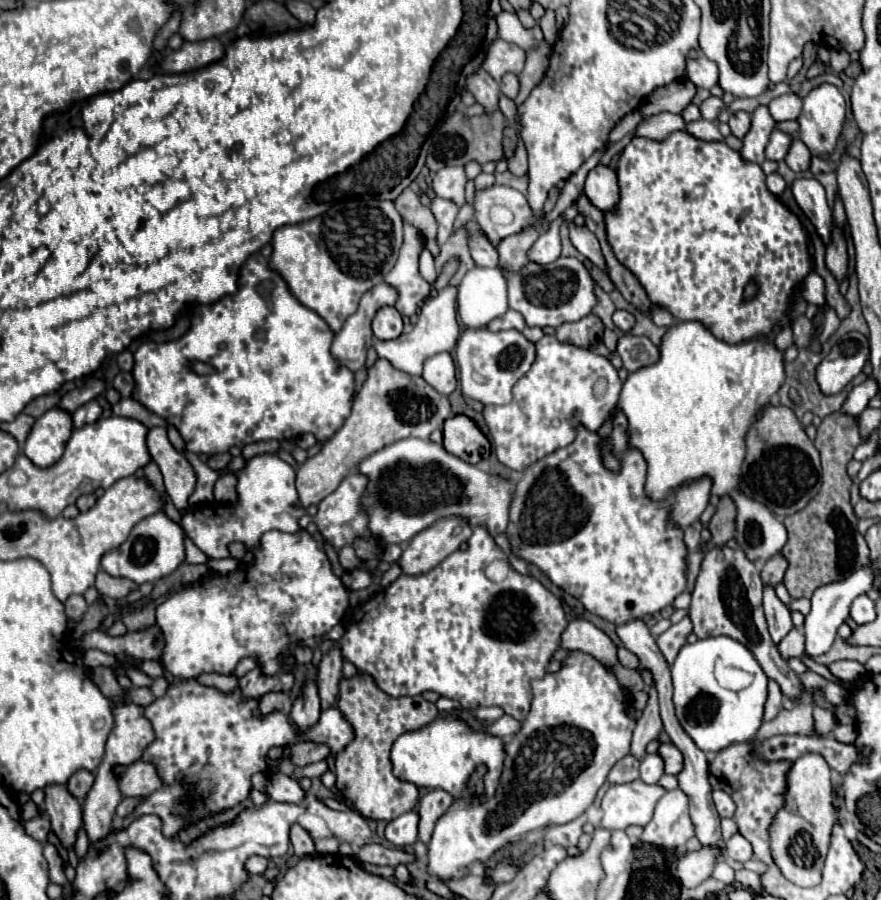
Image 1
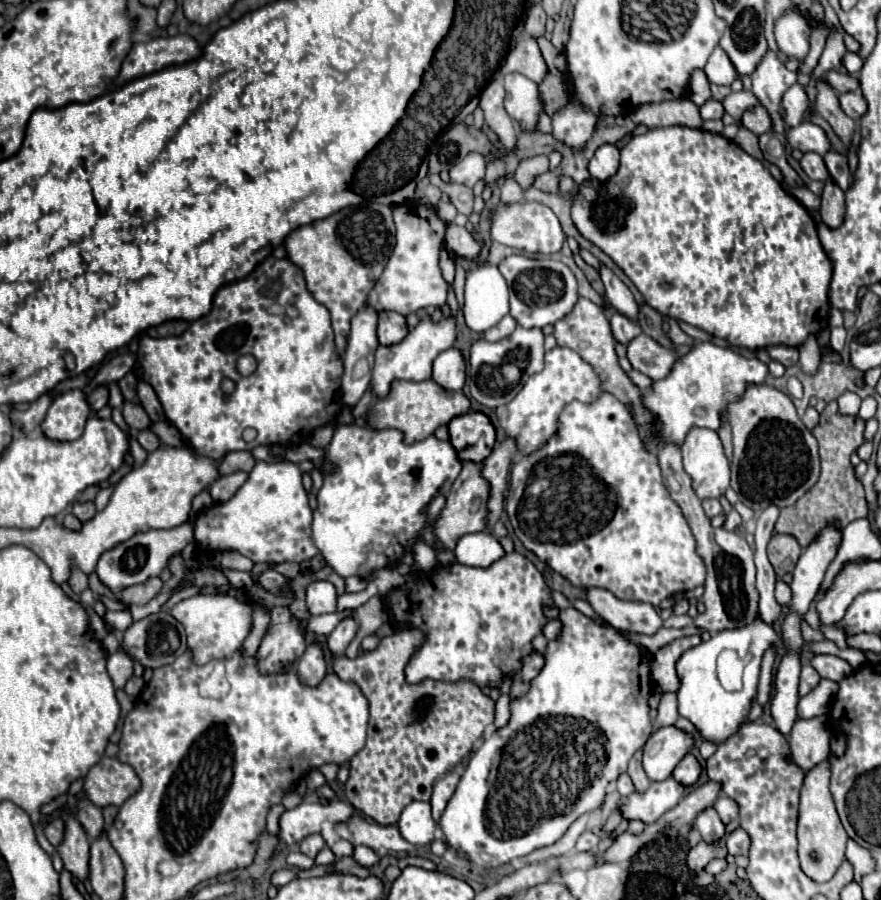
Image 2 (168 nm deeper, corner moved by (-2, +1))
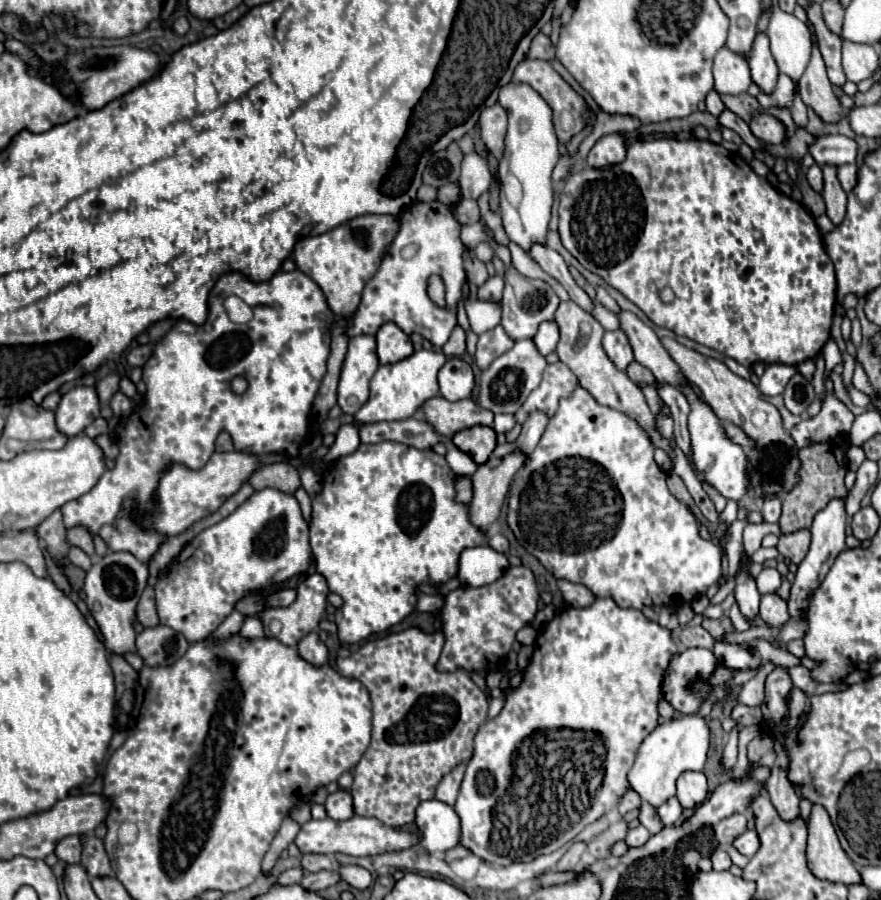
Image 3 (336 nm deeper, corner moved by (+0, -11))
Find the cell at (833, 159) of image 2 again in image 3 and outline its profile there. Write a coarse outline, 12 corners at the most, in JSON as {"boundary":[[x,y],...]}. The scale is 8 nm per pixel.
{"boundary":[[840,165],[840,179],[846,193],[854,189],[858,165]]}

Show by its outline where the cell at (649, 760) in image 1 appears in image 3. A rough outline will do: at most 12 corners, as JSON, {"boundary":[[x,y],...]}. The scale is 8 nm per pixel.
{"boundary":[[698,713],[660,723],[628,771],[652,807],[702,771],[710,727]]}

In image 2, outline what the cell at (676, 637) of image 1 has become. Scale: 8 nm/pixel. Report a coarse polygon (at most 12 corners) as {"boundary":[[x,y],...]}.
{"boundary":[[700,635],[674,639],[650,661],[656,691],[678,691],[674,663]]}

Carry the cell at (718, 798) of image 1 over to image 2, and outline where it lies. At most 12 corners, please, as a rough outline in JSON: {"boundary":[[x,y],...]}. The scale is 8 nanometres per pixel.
{"boundary":[[720,793],[716,807],[722,823],[738,817],[738,803]]}

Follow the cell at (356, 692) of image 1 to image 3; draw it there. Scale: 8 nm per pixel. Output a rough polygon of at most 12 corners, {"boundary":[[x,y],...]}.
{"boundary":[[418,627],[338,657],[372,699],[354,813],[416,819],[488,701]]}

